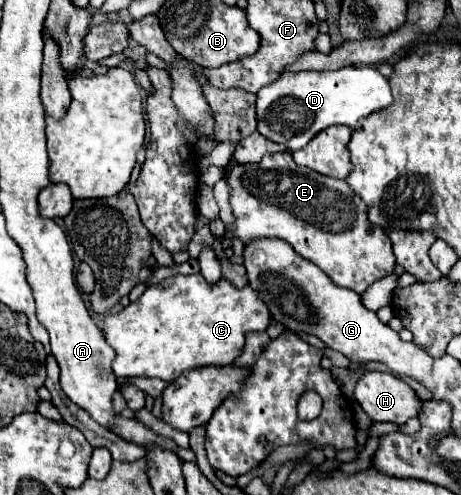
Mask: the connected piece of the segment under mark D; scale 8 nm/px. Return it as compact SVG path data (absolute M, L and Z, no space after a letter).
M345 66L343 70L327 72L283 72L273 84L257 92L257 130L267 140L285 144L293 152L333 124L345 124L355 130L361 118L387 108L391 102L393 96L387 78L371 66Z

